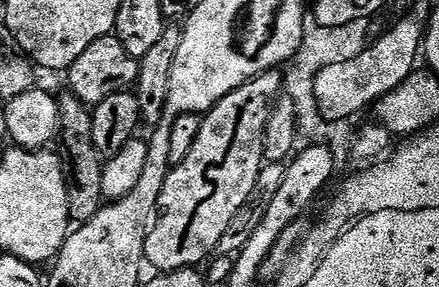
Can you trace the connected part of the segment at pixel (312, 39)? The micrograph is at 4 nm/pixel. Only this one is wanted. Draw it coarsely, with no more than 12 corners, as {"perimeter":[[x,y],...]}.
{"perimeter":[[364,22],[306,26],[283,75],[295,102],[297,136],[322,144],[333,127],[314,97],[314,79],[367,46]]}

